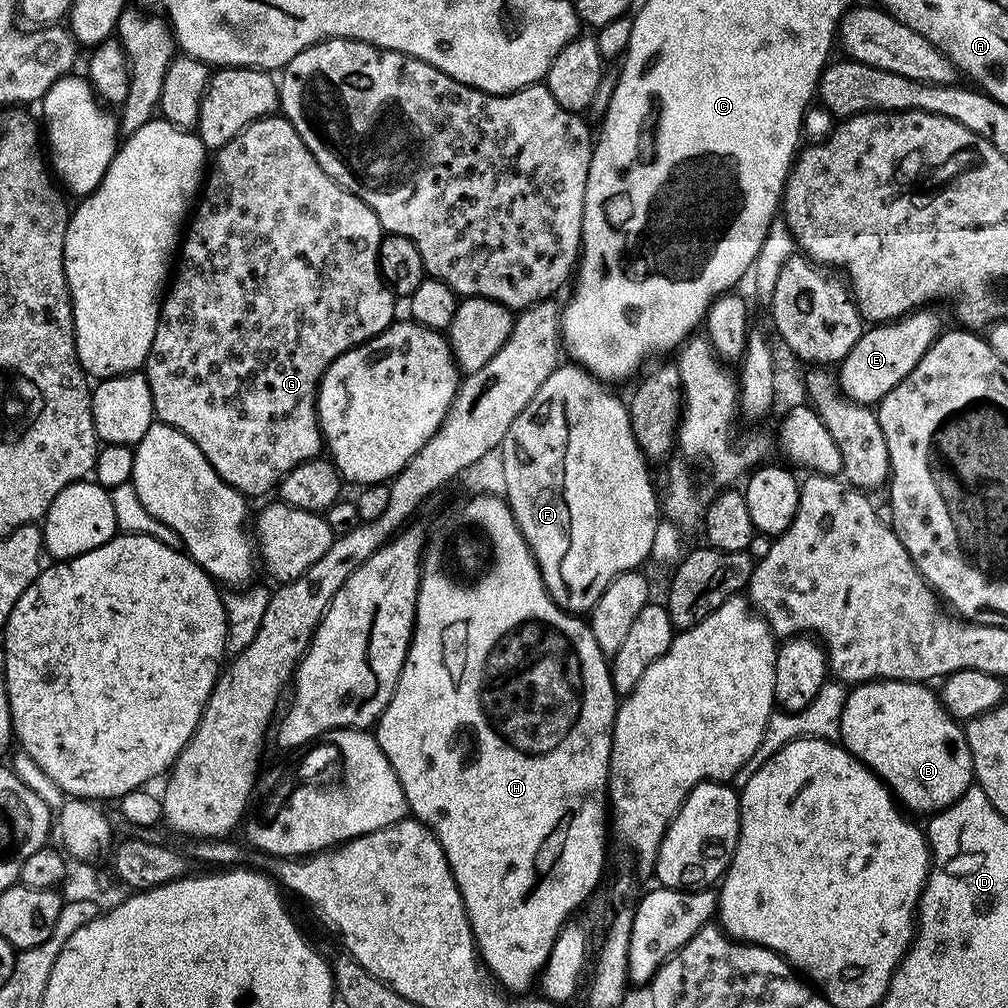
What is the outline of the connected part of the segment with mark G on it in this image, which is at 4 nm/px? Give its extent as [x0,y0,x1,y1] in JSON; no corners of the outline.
[142,114,398,498]

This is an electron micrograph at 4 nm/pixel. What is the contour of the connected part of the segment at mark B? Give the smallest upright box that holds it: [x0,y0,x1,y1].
[839,680,974,813]

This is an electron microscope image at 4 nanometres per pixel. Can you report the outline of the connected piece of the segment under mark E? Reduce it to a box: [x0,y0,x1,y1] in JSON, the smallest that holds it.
[838,306,940,405]

